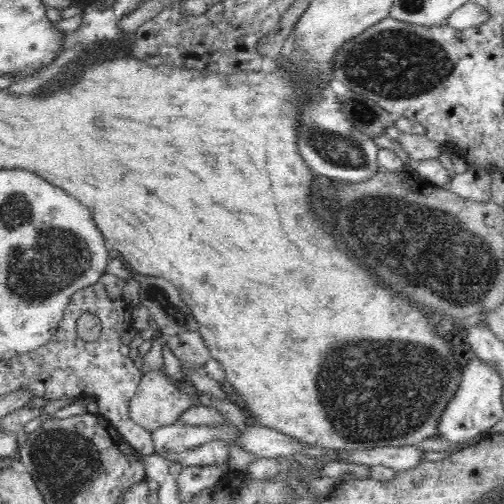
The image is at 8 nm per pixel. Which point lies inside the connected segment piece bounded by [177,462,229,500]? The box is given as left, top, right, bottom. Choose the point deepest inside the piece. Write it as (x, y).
(192, 479)

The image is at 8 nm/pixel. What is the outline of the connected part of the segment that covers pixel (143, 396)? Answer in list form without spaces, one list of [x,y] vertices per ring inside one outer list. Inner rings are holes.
[[[148,372],[130,400],[128,417],[152,433],[157,428],[180,422],[186,410],[198,404],[198,398],[186,396],[166,373]]]

